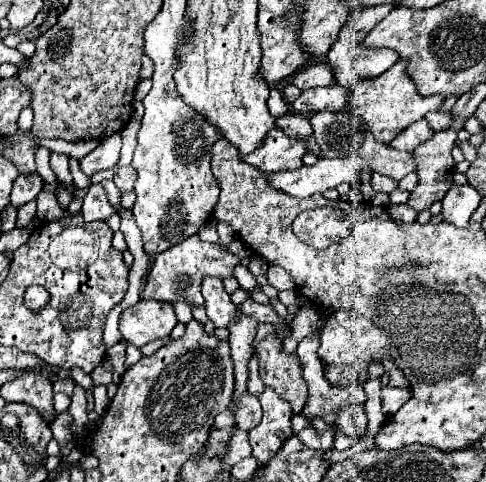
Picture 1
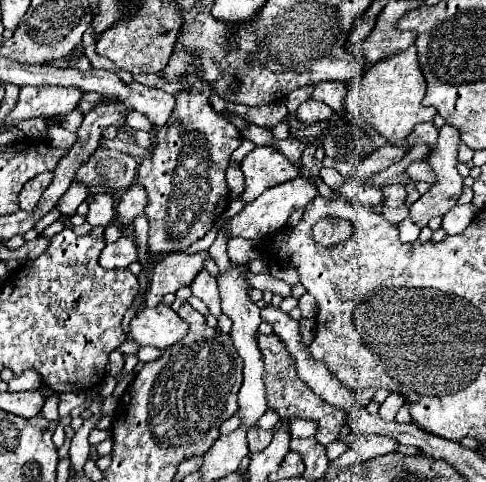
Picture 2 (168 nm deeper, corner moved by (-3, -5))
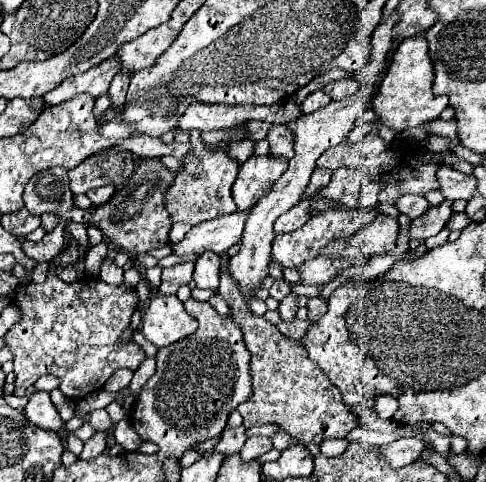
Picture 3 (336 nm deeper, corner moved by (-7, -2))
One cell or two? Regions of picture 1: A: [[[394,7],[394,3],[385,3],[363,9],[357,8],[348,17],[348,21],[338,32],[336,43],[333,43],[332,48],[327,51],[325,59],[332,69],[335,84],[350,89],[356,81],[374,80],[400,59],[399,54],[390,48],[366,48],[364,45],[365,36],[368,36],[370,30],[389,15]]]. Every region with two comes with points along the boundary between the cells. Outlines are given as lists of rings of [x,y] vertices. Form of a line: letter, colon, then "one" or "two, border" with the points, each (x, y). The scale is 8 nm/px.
A: one

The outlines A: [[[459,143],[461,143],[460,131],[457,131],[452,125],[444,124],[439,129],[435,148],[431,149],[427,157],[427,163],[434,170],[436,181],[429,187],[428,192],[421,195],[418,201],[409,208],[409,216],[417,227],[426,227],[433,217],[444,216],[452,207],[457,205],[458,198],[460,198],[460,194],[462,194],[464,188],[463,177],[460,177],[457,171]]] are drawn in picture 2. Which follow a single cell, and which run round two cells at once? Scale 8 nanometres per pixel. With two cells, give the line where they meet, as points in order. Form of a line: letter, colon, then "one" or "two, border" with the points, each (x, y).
A: one

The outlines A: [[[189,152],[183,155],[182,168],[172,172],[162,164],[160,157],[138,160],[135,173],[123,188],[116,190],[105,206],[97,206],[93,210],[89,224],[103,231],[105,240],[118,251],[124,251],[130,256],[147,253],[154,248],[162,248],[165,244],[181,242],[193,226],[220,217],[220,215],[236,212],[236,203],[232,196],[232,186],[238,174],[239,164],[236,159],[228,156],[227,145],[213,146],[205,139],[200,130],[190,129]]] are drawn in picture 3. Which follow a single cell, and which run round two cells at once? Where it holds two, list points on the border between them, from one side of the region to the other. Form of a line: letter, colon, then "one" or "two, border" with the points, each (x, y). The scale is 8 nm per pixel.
A: two, border (173, 172), (172, 180), (163, 194), (164, 208), (171, 220), (166, 237), (169, 242)

